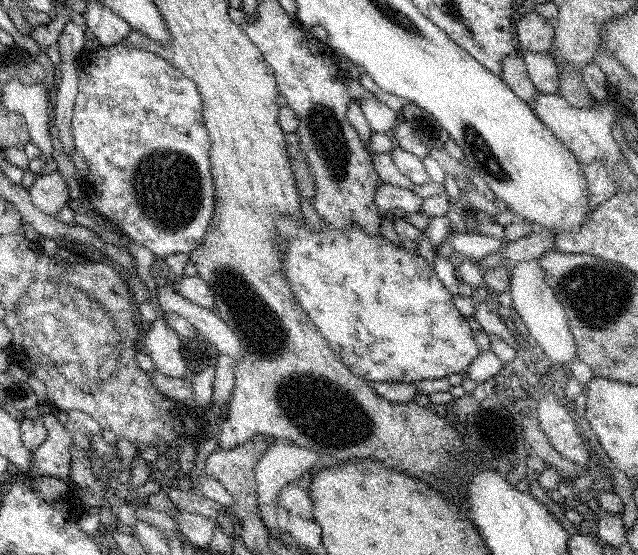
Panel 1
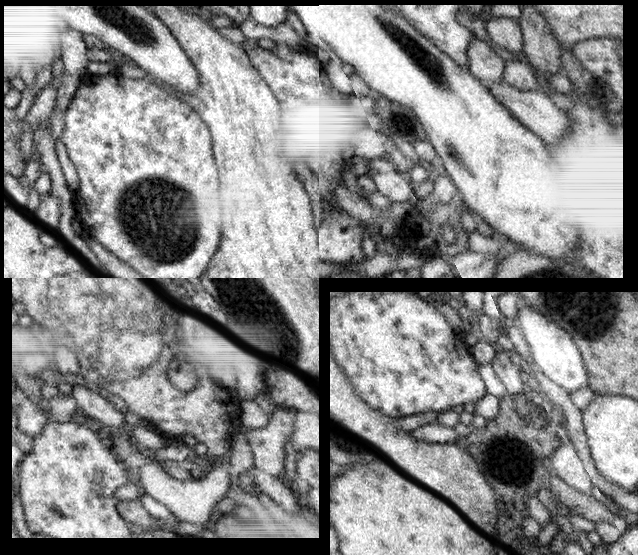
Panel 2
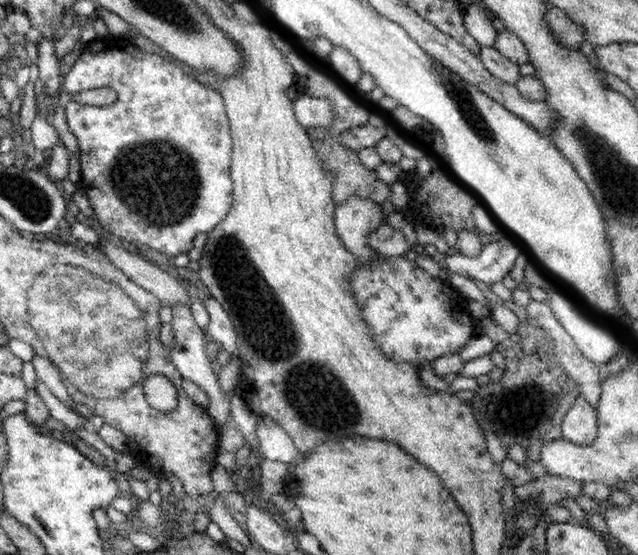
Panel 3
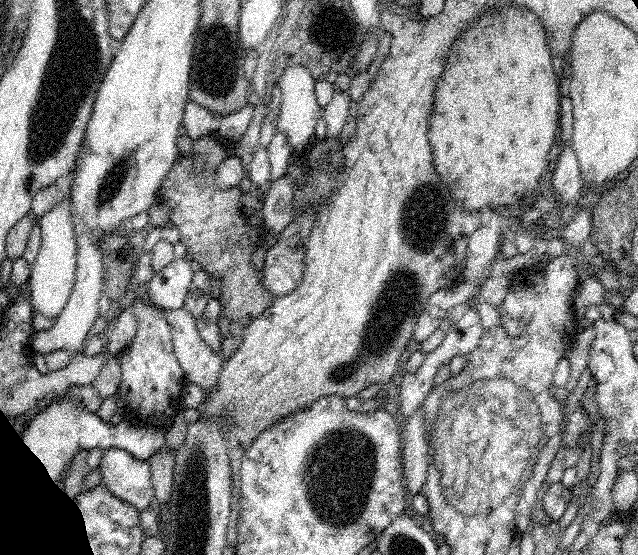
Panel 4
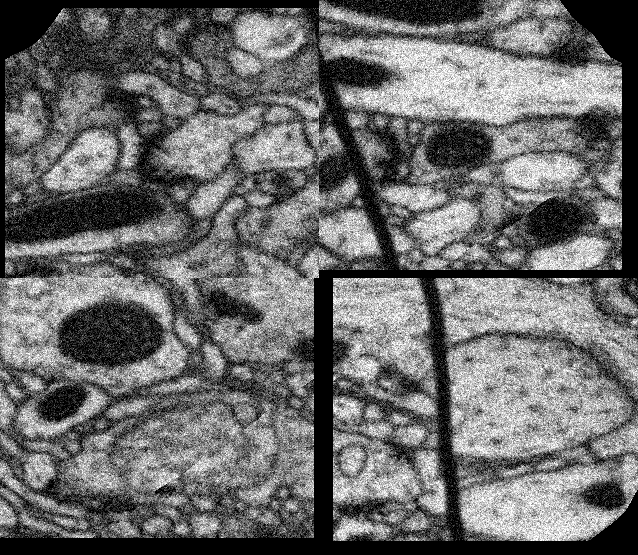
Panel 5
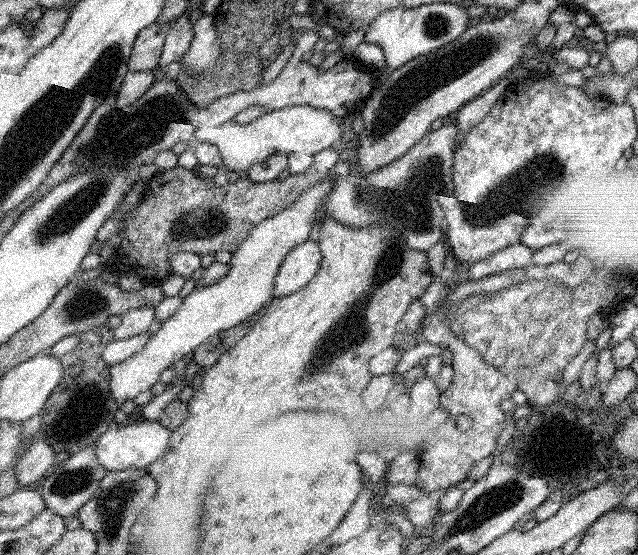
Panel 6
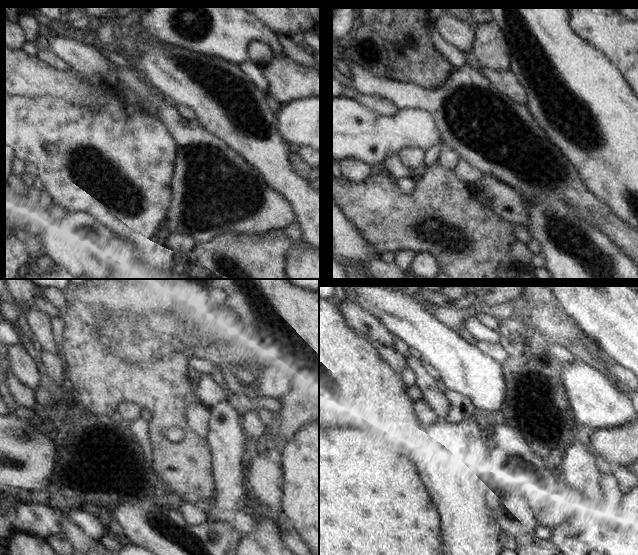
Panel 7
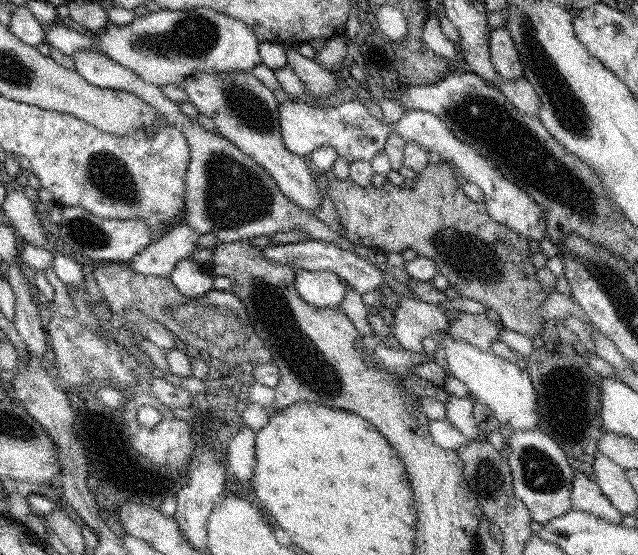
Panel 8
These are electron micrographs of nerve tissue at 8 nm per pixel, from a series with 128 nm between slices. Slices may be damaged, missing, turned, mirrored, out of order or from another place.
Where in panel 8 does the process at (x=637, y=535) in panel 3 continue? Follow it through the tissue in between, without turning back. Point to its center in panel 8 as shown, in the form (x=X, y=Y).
(x=585, y=495)

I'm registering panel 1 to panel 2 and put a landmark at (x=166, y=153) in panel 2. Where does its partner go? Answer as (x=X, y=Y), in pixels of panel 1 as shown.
(x=166, y=126)

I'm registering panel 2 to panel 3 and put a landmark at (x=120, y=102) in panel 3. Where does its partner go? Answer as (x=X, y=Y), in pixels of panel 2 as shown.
(x=113, y=138)

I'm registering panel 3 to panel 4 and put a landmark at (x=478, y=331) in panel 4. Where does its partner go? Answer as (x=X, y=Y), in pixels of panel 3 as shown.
(x=194, y=382)

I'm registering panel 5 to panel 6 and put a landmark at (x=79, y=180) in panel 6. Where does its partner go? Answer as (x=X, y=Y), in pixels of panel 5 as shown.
(x=371, y=58)

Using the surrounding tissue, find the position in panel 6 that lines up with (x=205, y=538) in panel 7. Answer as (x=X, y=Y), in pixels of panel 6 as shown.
(x=441, y=522)

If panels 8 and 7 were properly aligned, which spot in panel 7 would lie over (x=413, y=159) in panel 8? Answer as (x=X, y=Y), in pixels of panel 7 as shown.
(x=406, y=156)

